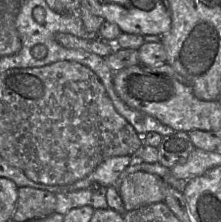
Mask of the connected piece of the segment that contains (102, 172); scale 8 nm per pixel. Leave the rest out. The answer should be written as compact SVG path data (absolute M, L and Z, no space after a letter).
M134 155L109 157L101 162L84 180L67 187L68 192L86 189L94 183L108 188L114 184L122 171L134 160Z

